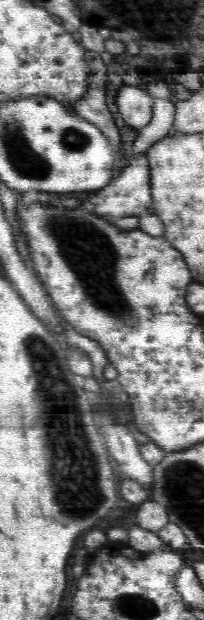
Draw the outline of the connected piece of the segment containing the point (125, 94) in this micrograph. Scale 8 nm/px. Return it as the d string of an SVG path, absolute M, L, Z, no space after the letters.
M123 86L115 98L118 112L131 127L140 130L151 123L154 97L136 86Z

